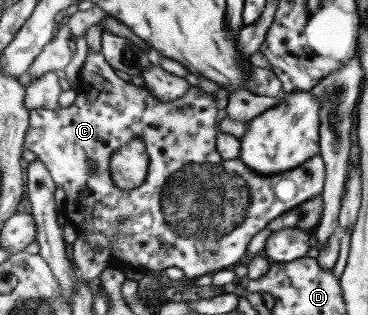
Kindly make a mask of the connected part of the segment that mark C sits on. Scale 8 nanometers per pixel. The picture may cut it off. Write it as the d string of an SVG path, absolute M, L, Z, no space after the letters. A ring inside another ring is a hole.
M91 52L88 54L87 60L82 67L80 73L80 81L78 87L78 98L76 102L71 104L68 108L60 106L59 109L36 109L31 111L30 129L27 132L26 144L27 149L31 150L37 155L43 163L47 164L49 171L55 183L61 187L65 193L65 203L62 212L67 221L74 225L79 232L103 232L108 235L112 243L111 257L112 264L116 262L120 268L129 267L139 271L146 271L149 274L161 276L168 267L176 267L184 272L187 279L207 275L207 273L214 274L225 270L225 268L233 265L243 263L248 247L251 243L255 233L261 231L271 219L281 216L290 208L320 195L324 182L324 163L318 156L314 155L307 159L301 166L294 167L293 170L279 172L278 174L261 175L255 173L243 161L227 160L218 150L218 135L220 129L217 129L217 103L212 94L201 92L197 86L193 86L182 98L175 101L159 101L144 85L133 85L130 81L124 81L115 73L115 68L107 60L105 53ZM135 138L142 139L145 142L146 148L150 155L150 169L148 176L143 185L137 189L127 191L121 189L117 183L114 182L113 172L111 172L110 163L113 161L113 155L120 147L127 146L129 142L133 142Z

